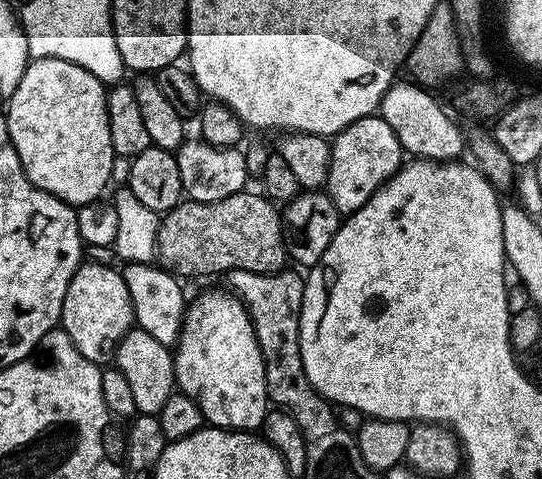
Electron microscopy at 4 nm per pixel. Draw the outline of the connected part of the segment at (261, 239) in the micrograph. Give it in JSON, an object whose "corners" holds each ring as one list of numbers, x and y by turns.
{"corners":[[239,191,237,195,222,197,222,201,210,201,209,203,182,201,174,209,163,212,156,233,155,258,165,271,171,271,180,277,216,275,219,271,271,273,285,266,284,244,277,208,265,196,250,196,245,191]]}

